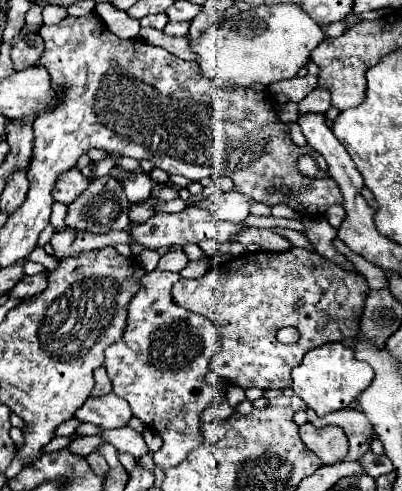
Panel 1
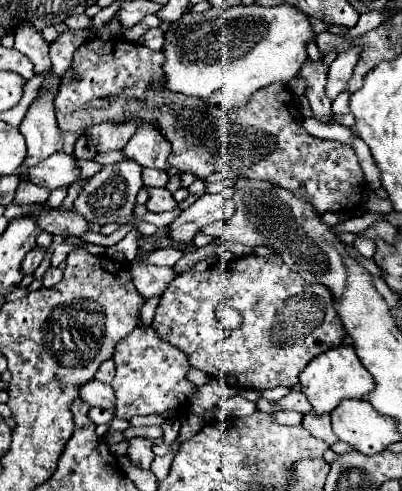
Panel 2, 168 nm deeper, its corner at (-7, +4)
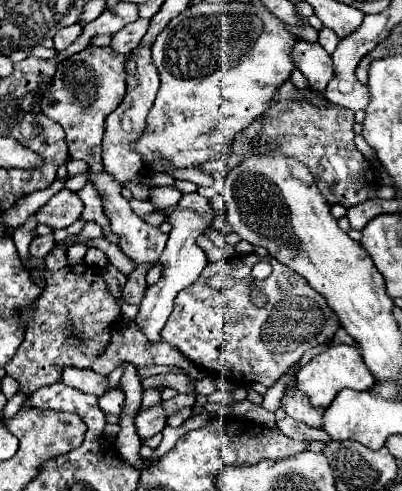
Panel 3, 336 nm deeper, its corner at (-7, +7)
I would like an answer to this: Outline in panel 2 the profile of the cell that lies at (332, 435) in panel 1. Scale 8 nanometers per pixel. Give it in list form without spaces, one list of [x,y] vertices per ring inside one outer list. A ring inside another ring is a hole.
[[[308,412],[304,414],[304,420],[302,420],[302,426],[316,438],[324,440],[328,446],[332,446],[334,442],[338,442],[336,434],[332,432],[332,426],[330,426],[330,414],[314,414],[314,412]]]

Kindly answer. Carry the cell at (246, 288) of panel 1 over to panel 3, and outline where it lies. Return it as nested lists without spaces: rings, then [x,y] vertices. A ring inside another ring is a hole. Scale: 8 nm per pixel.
[[[250,253],[242,255],[242,263],[240,257],[208,263],[198,281],[176,295],[174,311],[160,333],[162,341],[174,345],[186,359],[190,359],[190,363],[232,383],[234,387],[250,387],[254,383],[272,387],[308,349],[330,345],[340,327],[338,317],[328,307],[326,299],[316,293],[302,275],[270,255],[266,261],[274,269],[272,275],[262,281],[254,279],[268,297],[264,309],[258,309],[250,301],[250,283],[238,281],[228,291],[216,291],[208,285],[208,281],[218,273],[226,273],[234,279],[250,279],[250,271],[256,261],[262,261],[262,257]]]

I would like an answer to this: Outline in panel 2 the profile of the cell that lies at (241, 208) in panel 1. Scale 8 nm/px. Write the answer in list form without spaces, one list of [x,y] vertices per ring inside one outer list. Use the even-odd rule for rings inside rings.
[[[204,194],[190,208],[186,208],[178,218],[172,220],[168,236],[172,238],[172,248],[182,250],[192,246],[194,236],[208,224],[226,220],[234,214],[236,206],[232,200],[222,198],[220,194]]]

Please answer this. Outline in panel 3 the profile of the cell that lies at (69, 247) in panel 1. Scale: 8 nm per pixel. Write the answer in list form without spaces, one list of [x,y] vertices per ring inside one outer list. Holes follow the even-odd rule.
[[[62,189],[56,193],[46,205],[42,205],[32,217],[36,217],[38,223],[44,223],[52,229],[66,229],[70,227],[82,213],[82,201],[74,191]]]

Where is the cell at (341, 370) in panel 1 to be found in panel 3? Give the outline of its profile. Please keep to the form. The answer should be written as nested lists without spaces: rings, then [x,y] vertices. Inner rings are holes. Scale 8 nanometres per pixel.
[[[332,345],[324,353],[312,357],[312,361],[298,371],[296,381],[298,381],[296,387],[310,397],[312,407],[324,407],[324,409],[332,403],[338,391],[346,387],[354,391],[368,391],[376,383],[362,361],[358,347],[352,347],[352,345]]]

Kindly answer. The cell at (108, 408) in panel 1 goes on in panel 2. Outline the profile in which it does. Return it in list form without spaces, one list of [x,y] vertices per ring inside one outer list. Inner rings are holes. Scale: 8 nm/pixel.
[[[90,380],[90,382],[82,384],[80,398],[84,402],[88,402],[90,406],[98,406],[98,408],[114,408],[114,404],[116,404],[116,396],[112,392],[112,386],[98,382],[98,380]]]

